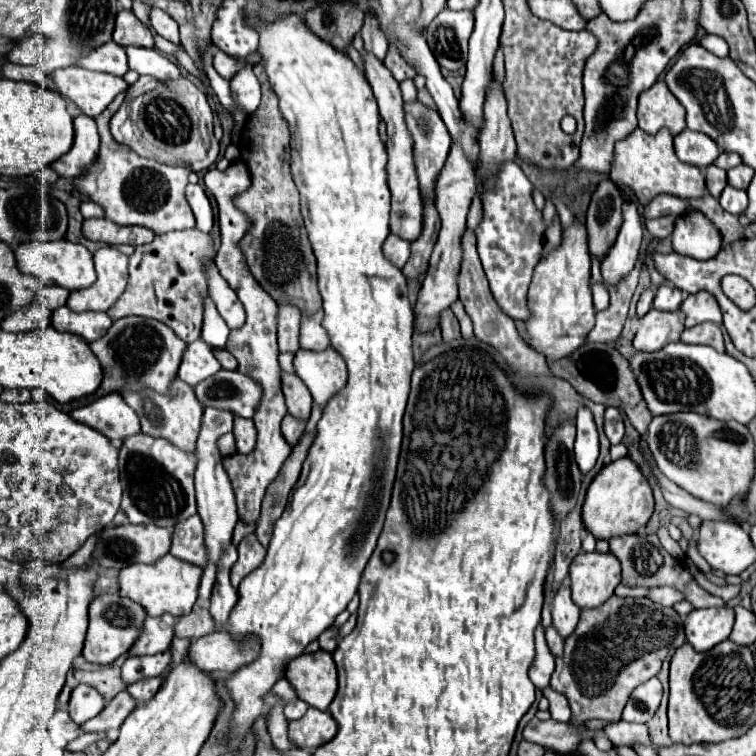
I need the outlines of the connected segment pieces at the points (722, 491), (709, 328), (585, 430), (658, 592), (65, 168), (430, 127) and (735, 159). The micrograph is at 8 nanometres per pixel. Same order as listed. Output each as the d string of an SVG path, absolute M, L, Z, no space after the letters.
M698 413L660 415L652 417L646 443L660 471L696 499L726 507L736 495L748 493L754 475L754 441L738 421L718 421Z
M702 323L702 325L694 325L690 329L684 329L684 333L682 333L680 339L684 343L692 343L692 345L710 345L718 353L724 353L722 331L714 323Z
M580 407L576 415L574 453L576 453L576 463L582 473L588 473L598 459L598 431L596 431L592 411L586 407Z
M656 587L656 589L650 589L650 599L654 603L660 603L660 605L666 605L666 607L672 607L674 603L682 601L684 595L672 587Z
M78 115L74 119L74 145L72 149L62 155L58 161L52 163L52 169L64 177L64 179L74 179L78 175L82 175L90 163L94 163L96 155L98 155L98 145L100 145L100 137L98 137L98 129L92 117L88 115Z
M418 99L412 103L404 101L406 127L414 137L414 161L422 191L432 191L434 177L444 167L452 137L442 123L438 111L426 107Z
M730 151L720 153L720 157L714 161L714 165L718 165L720 169L726 169L726 171L736 167L736 165L740 165L740 163L742 163L742 159L736 153L730 153Z

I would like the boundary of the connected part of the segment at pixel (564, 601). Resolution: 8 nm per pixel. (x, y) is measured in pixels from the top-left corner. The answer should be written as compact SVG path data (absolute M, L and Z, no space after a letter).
M568 587L558 589L556 597L554 597L554 609L552 609L552 625L554 629L560 633L560 637L568 637L580 619L580 607L574 605L574 601L570 599L570 591Z

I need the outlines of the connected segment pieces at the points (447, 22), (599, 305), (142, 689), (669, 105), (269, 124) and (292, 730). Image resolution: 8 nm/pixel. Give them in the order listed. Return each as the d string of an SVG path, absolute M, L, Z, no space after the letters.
M448 7L426 27L426 41L440 67L458 71L466 65L468 39L474 29L472 11L450 11Z
M592 285L592 295L594 295L596 311L602 311L602 309L608 307L608 289L606 289L606 285Z
M150 677L150 679L142 679L142 681L132 683L128 687L128 693L138 701L138 705L142 705L154 697L154 693L160 689L160 685L162 685L162 677Z
M664 81L654 83L638 99L638 127L646 133L656 133L666 127L672 135L678 135L686 129L684 111L678 99L668 91Z
M262 63L254 65L254 73L262 87L262 101L248 117L238 143L240 157L250 169L252 185L248 191L234 199L236 207L246 211L250 217L252 227L244 235L240 247L246 255L252 275L262 285L262 289L272 295L272 299L278 303L294 303L300 307L300 311L314 313L322 307L322 299L316 285L316 257L312 253L300 215L298 189L290 177L290 131L278 109L278 97L266 79Z
M310 707L302 719L290 721L288 739L296 747L316 749L328 743L336 735L336 731L338 731L338 725L328 711L318 711Z

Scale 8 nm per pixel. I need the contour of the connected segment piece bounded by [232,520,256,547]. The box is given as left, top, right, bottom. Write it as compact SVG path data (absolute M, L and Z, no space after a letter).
M238 520L232 537L232 543L236 545L236 547L240 544L240 541L251 532L254 532L256 529L256 523L245 524L241 520Z

